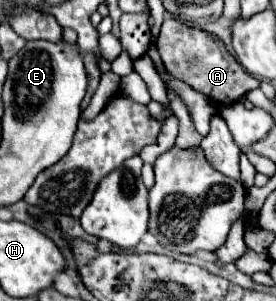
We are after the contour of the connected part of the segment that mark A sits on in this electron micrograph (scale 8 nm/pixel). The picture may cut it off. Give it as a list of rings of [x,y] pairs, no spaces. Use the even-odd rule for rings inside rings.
[[[174,17],[164,19],[160,35],[156,39],[156,49],[170,75],[188,83],[192,89],[204,93],[216,107],[236,103],[240,95],[246,95],[260,83],[246,69],[242,69],[242,65],[238,65],[238,61],[226,51],[224,43],[216,35],[210,35],[196,27],[188,27],[186,23]]]

